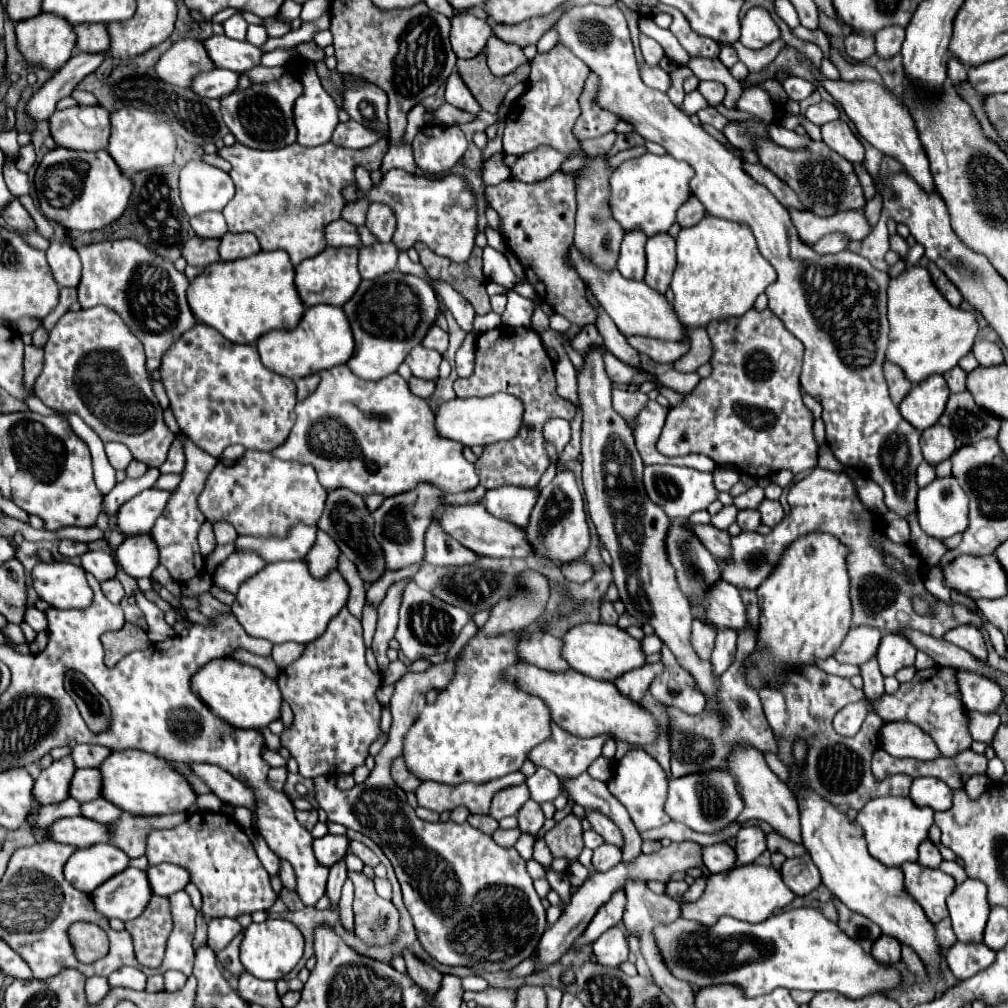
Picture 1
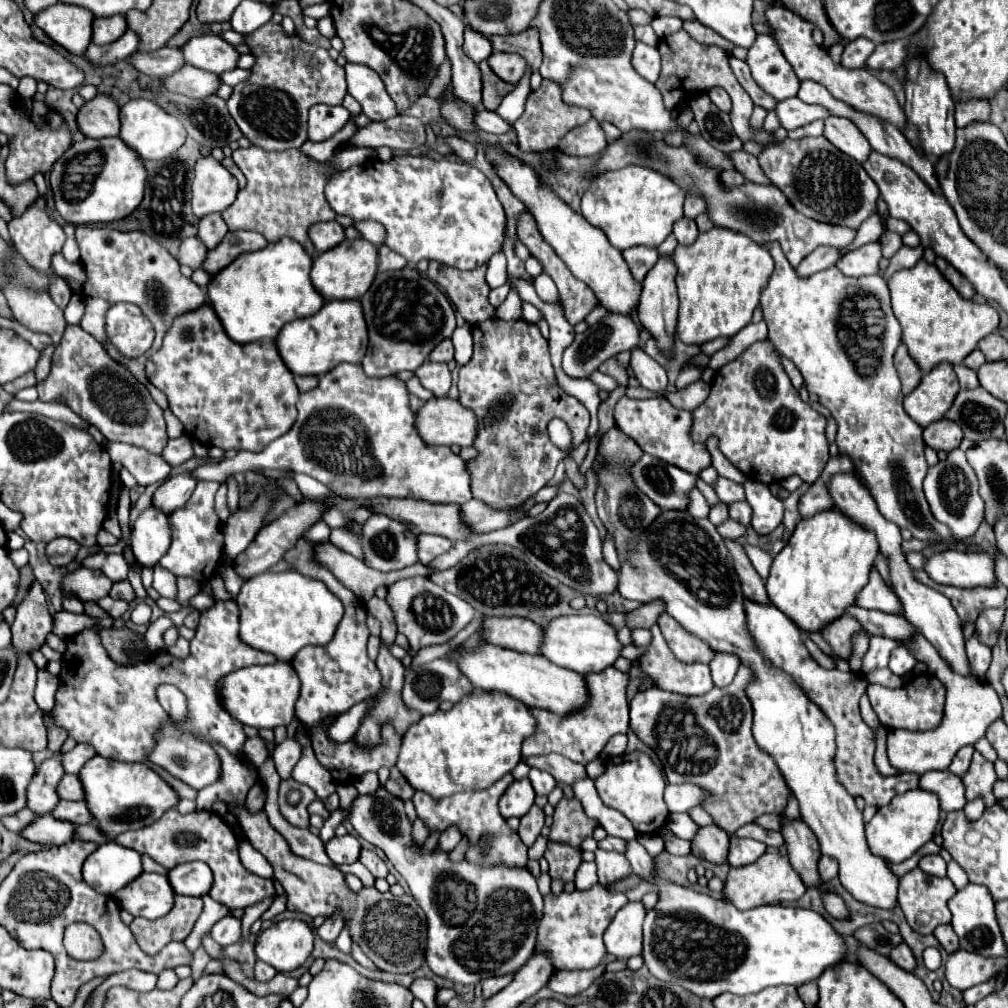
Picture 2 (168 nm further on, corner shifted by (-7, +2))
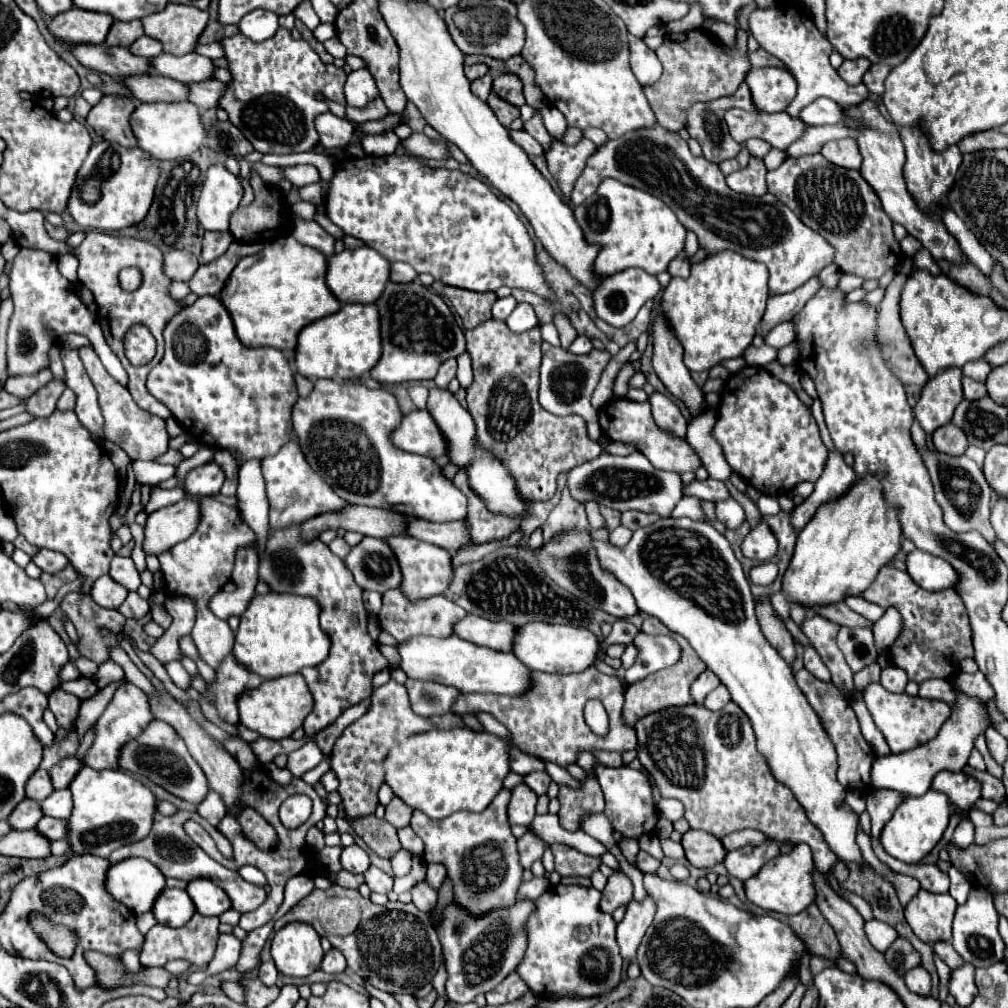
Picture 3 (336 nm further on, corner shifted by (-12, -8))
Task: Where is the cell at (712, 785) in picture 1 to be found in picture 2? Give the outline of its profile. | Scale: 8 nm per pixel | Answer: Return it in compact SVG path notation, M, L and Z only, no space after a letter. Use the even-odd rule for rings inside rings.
M667 785L665 787L665 803L671 813L687 813L691 807L697 807L705 801L707 793L697 785Z

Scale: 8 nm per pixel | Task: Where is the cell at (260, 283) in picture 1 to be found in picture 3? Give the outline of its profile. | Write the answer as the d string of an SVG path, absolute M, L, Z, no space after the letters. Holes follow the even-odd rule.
M282 235L264 245L262 253L240 259L228 277L220 301L228 309L236 335L244 347L274 347L292 353L302 327L340 309L324 281L326 257L300 245L292 235Z

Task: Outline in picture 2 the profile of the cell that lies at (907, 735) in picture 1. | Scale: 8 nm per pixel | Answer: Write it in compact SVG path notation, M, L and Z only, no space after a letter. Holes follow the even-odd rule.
M913 635L911 639L905 641L907 649L915 653L915 659L925 663L929 667L929 673L935 675L947 689L947 701L945 701L945 711L943 711L943 721L939 727L931 731L907 731L907 729L891 729L887 737L887 757L891 767L895 767L901 773L917 773L923 775L931 769L945 771L949 769L955 753L965 747L973 745L977 739L985 737L987 727L1001 717L1001 703L995 693L995 689L977 677L967 677L959 675L939 657L935 647L923 639L921 635Z

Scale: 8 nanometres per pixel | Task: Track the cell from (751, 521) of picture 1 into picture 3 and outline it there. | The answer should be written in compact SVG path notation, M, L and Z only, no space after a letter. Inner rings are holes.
M734 499L716 503L716 515L718 515L718 521L722 521L728 529L740 529L740 525L746 521L744 509Z

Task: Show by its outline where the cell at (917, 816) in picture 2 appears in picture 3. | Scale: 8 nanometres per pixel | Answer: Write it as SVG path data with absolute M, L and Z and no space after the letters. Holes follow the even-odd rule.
M930 789L926 795L906 797L894 811L892 819L884 825L880 833L880 843L884 851L894 859L904 863L918 863L942 839L944 829L948 827L948 819L950 819L950 805L948 799L944 799L944 795Z

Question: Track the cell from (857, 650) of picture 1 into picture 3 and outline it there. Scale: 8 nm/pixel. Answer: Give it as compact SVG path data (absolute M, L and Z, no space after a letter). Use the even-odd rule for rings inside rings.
M814 613L812 617L806 617L802 631L810 639L812 647L818 651L818 655L822 657L824 665L830 669L832 683L836 683L844 693L852 693L852 689L854 689L852 671L850 671L842 651L836 645L836 635L840 631L840 625Z

